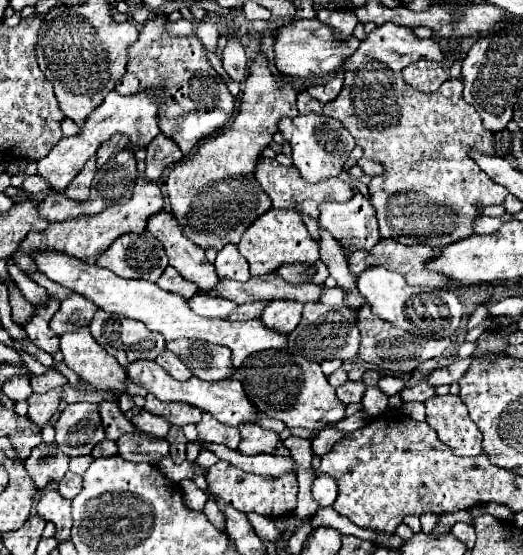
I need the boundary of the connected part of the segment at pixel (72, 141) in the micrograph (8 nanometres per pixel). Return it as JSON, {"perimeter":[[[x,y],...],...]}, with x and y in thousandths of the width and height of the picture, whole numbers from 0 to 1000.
{"perimeter":[[[214,162],[199,184],[168,209],[164,223],[157,227],[157,241],[149,245],[122,245],[88,285],[73,288],[73,317],[80,317],[84,324],[92,324],[96,339],[103,346],[122,346],[126,335],[141,324],[141,317],[157,306],[157,299],[184,277],[184,270],[191,267],[195,256],[203,256],[214,241],[233,238],[245,241],[249,259],[264,263],[264,267],[279,267],[302,241],[306,241],[306,227],[298,220],[298,205],[306,202],[306,191],[314,184],[317,169],[314,162],[306,168],[289,168],[283,162],[258,171],[233,173],[222,162]]]}

